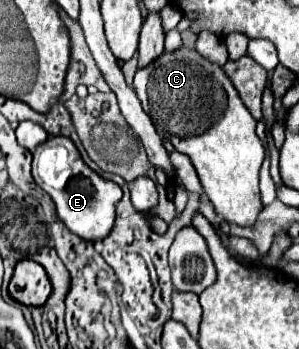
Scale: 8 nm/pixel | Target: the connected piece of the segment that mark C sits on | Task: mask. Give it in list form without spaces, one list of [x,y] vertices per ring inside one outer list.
[[[181,46],[175,52],[163,52],[153,64],[149,64],[149,68],[137,70],[133,88],[145,112],[153,118],[159,136],[165,136],[175,146],[175,150],[191,158],[197,176],[201,180],[201,186],[207,198],[211,200],[215,212],[223,216],[227,222],[233,222],[237,226],[251,226],[257,220],[259,212],[263,210],[261,192],[259,192],[259,168],[265,150],[259,136],[255,134],[255,126],[257,126],[255,118],[243,106],[237,90],[225,76],[223,68],[213,62],[207,62],[195,50]]]

